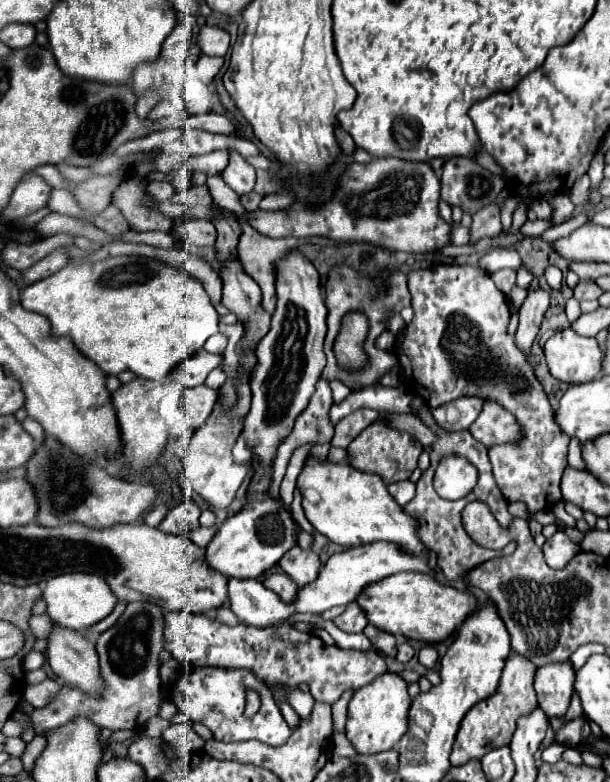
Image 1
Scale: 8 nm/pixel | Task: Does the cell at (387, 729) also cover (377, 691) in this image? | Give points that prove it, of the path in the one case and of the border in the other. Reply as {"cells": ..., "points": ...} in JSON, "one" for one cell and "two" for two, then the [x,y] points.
{"cells":"one","points":[[381,722]]}

